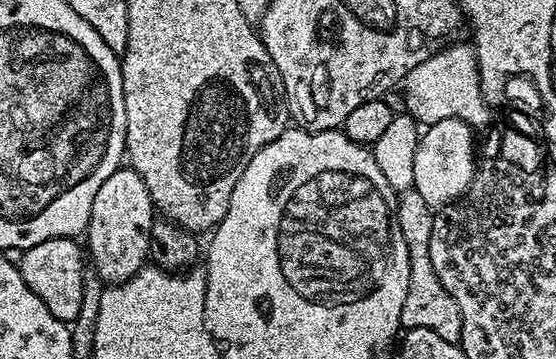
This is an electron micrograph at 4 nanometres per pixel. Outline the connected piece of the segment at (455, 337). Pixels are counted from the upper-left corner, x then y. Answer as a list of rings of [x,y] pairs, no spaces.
[[[417,190],[400,191],[397,200],[397,219],[399,228],[403,232],[403,240],[407,240],[409,253],[409,283],[407,284],[407,300],[403,300],[401,325],[405,330],[427,328],[443,336],[443,340],[460,343],[459,304],[455,304],[451,292],[447,292],[447,288],[439,284],[439,276],[435,276],[435,267],[431,264],[431,228],[434,213],[434,207],[429,206],[427,200],[423,200],[423,196],[419,196]]]

